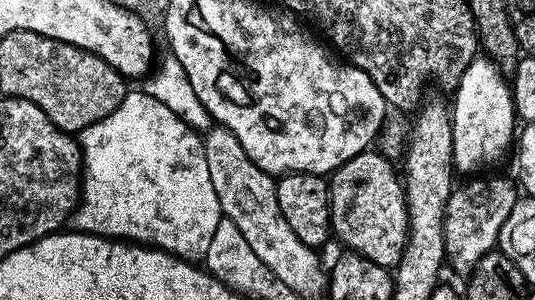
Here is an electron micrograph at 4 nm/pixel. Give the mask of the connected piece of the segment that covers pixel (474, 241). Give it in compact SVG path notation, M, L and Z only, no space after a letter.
M502 176L480 179L484 178L472 178L464 186L455 187L444 206L445 257L462 276L469 275L477 262L497 247L501 228L518 199L514 180Z

